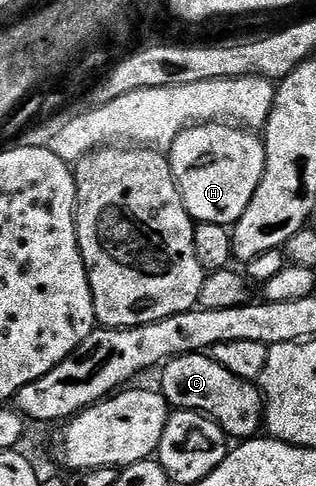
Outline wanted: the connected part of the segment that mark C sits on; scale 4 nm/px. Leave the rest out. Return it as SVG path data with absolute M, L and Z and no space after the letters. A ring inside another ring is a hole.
M211 354L180 355L169 359L159 372L158 390L169 408L181 411L198 411L213 419L232 441L251 439L261 430L264 421L264 403L255 382L234 377L230 369L222 369Z

